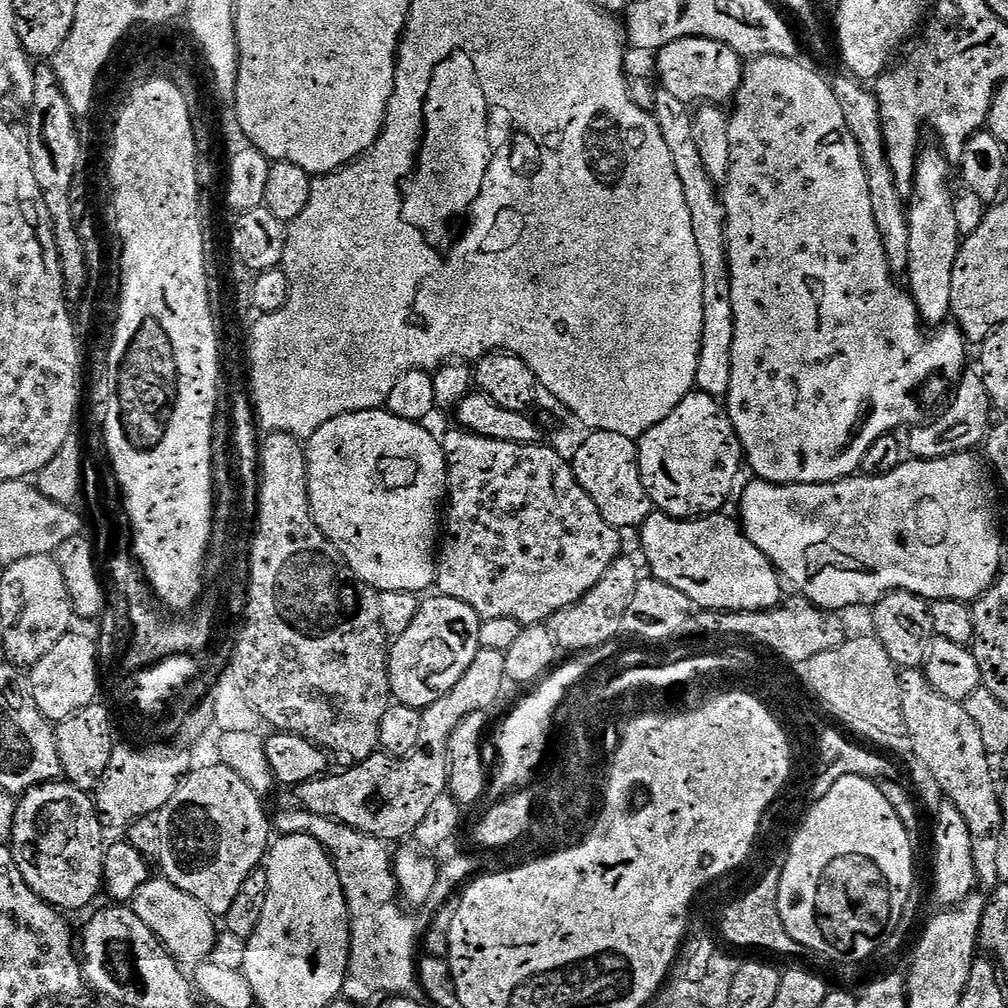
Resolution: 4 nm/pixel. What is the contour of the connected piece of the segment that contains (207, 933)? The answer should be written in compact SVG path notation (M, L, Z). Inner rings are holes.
M149 879L148 885L134 901L134 910L153 934L164 944L165 950L185 970L195 970L216 952L218 948L217 921L212 913L190 894L172 883L171 879Z

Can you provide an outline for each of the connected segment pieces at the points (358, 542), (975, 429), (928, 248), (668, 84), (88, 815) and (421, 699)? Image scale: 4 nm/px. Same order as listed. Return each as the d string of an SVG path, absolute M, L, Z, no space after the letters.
M387 410L371 412L348 412L326 422L313 436L306 440L306 459L308 461L308 497L312 507L312 517L322 534L342 554L342 558L354 570L354 574L369 588L380 594L389 592L407 592L421 594L436 583L436 566L438 563L438 533L442 528L442 505L446 500L448 486L448 464L444 461L444 449L441 441L436 440L424 429L423 423L415 424L398 418Z
M968 370L959 377L946 407L939 413L939 416L931 426L921 427L924 429L917 436L906 440L907 451L915 459L937 460L943 456L957 456L959 452L972 452L979 444L981 447L985 443L990 425L993 423L994 409L979 371Z
M937 147L924 149L917 155L912 202L908 204L910 234L909 268L906 273L908 293L919 312L921 323L929 329L941 327L951 315L954 262L962 237L955 221L954 192L950 190L949 159Z
M682 38L678 42L670 42L670 46L655 53L654 60L657 70L660 71L660 80L664 83L661 84L663 91L674 94L674 98L689 106L696 106L701 102L711 102L720 106L725 103L723 100L731 101L740 89L746 67L745 61L730 46L706 38Z
M41 784L23 793L16 806L10 847L26 886L57 910L86 907L104 886L103 827L93 797L72 784Z
M443 594L421 603L406 634L395 637L388 654L388 673L392 695L397 701L417 710L449 696L470 670L480 647L480 615L466 602Z

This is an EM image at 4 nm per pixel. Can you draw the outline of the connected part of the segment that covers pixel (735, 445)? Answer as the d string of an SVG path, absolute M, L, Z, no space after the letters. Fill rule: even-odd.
M693 391L668 417L639 437L638 447L642 482L653 505L666 516L691 520L723 513L724 503L737 491L740 464L742 468L740 439L717 397Z

